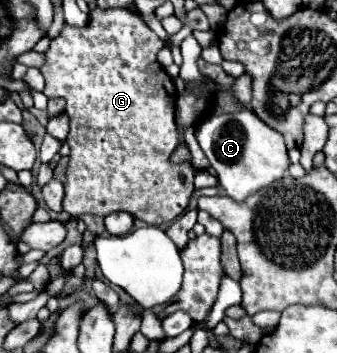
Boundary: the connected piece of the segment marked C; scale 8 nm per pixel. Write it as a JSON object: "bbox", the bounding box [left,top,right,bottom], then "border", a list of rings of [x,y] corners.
{"bbox":[197,109,291,201],"border":[[[251,109],[211,115],[211,119],[205,119],[199,125],[197,141],[217,173],[221,189],[235,201],[243,201],[247,199],[247,195],[269,187],[271,183],[281,179],[291,165],[283,135],[267,127]]]}

